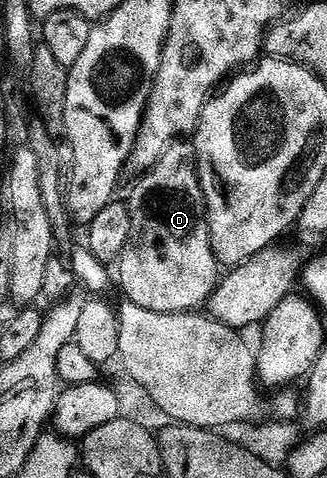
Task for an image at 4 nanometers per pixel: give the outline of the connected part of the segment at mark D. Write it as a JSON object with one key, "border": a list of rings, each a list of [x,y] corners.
{"border":[[[189,142],[173,143],[161,155],[156,166],[137,180],[130,191],[128,206],[132,217],[132,233],[122,258],[116,264],[116,279],[122,282],[125,298],[156,313],[180,315],[199,310],[214,292],[220,278],[220,264],[212,253],[212,237],[206,220],[206,202],[200,189],[194,148]]]}

